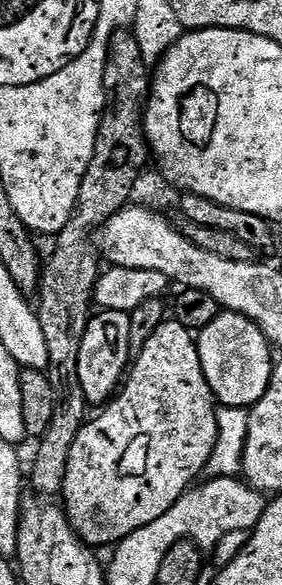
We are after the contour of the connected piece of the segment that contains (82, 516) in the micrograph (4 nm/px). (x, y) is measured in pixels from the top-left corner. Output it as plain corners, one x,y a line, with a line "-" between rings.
173,318
164,320
161,326
157,326
157,334
153,334
153,338
149,338
149,342
145,342
145,350
141,350
141,354
134,357
117,395
100,412
103,413
96,420
91,418
84,423
82,430
77,434
77,442
73,442
73,454
69,454
69,466
63,483
61,504
66,511
67,521
71,523
73,530
86,544
92,546
111,544
110,546
115,546
129,534
149,526
149,522
157,522
157,518
161,518
161,514
165,514
165,510
172,508
204,475
209,458
215,449
217,434
219,433
217,401
211,393
209,382
205,378
205,370
201,370
199,345
193,333
185,326
178,324

